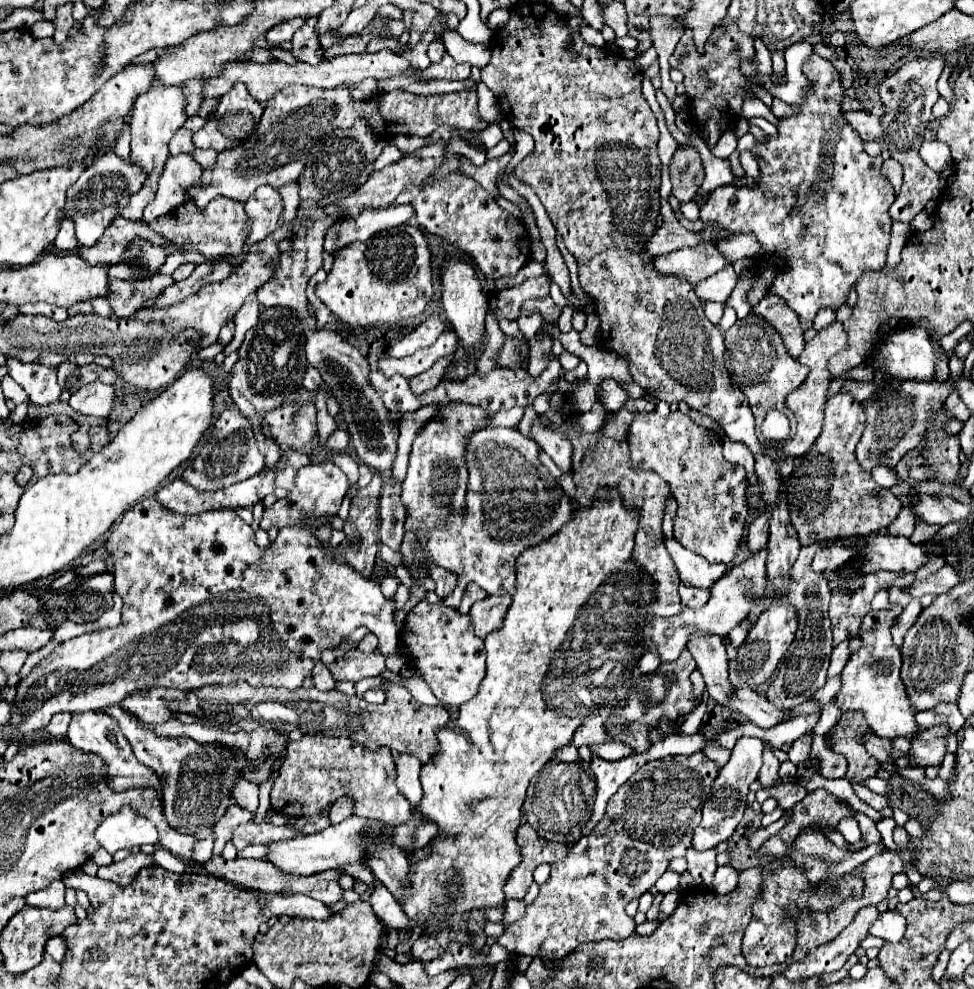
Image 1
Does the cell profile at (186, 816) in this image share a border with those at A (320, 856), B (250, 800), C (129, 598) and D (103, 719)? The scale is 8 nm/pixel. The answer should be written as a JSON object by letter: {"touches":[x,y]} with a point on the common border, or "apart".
{"A":"apart","B":{"touches":[231,789]},"C":{"touches":[110,705]},"D":{"touches":[133,752]}}

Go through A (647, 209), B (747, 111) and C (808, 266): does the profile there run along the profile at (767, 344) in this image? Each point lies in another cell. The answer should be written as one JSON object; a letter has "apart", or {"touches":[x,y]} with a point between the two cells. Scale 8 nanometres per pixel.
{"A":{"touches":[733,380]},"B":"apart","C":"apart"}

